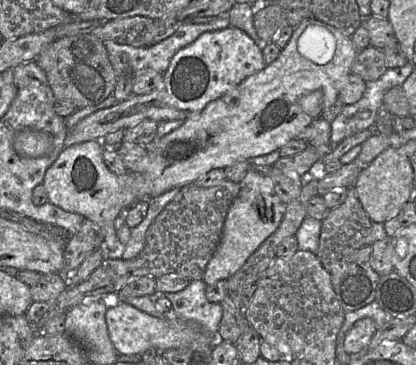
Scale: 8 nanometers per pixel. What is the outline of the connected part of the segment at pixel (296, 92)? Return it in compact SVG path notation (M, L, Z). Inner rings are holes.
M316 18L304 20L294 28L290 40L274 62L244 79L224 97L208 103L200 113L185 119L179 128L155 139L148 146L148 166L142 173L128 171L123 176L112 173L104 163L104 145L99 140L65 147L48 168L42 181L48 202L98 224L104 234L103 245L111 251L116 247L116 231L123 224L124 212L137 201L152 199L175 187L192 185L212 169L224 169L238 162L250 161L279 150L295 139L304 127L321 116L324 108L336 101L346 77L351 73L350 68L357 52L350 37L340 30Z

